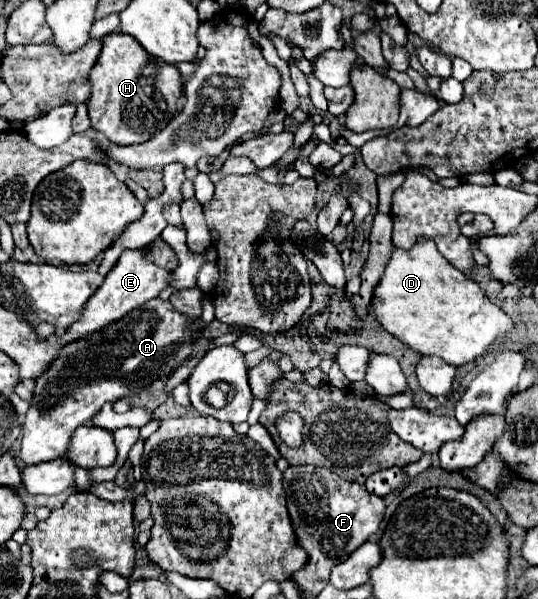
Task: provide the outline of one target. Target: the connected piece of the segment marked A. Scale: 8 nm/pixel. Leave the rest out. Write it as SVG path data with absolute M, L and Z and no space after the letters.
M152 299L102 333L66 345L56 363L36 381L32 407L22 425L22 447L18 455L22 463L36 465L64 457L74 429L78 425L90 425L90 419L104 403L120 397L130 399L156 379L170 375L192 355L192 333L198 325L200 321L186 325L186 317L178 315L178 311L170 307L170 301Z

